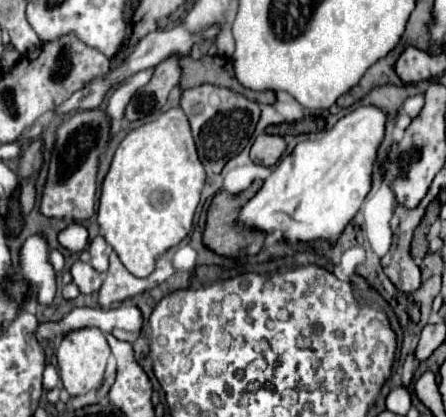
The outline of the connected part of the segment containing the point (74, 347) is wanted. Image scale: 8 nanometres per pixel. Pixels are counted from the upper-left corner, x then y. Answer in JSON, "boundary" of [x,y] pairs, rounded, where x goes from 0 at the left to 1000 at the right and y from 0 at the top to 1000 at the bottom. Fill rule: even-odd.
{"boundary":[[[193,784],[179,794],[152,799],[135,818],[126,856],[130,856],[130,890],[135,890],[139,923],[152,938],[152,947],[170,952],[170,947],[193,947],[197,938],[215,938],[233,918],[233,885],[247,856],[247,832],[229,794],[211,784]]]}

